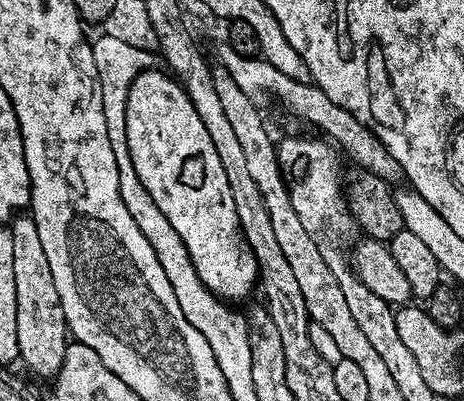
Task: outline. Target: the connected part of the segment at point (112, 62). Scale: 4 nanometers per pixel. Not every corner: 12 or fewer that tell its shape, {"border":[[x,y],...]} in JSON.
{"border":[[103,33],[91,40],[122,201],[142,229],[186,321],[232,384],[240,323],[202,283],[134,173],[126,97],[157,56]]}

